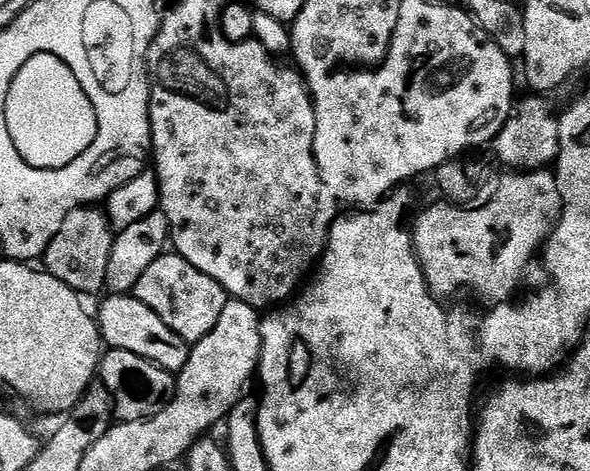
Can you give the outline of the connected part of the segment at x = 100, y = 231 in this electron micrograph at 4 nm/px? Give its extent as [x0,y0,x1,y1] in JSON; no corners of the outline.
[44,206,115,296]

